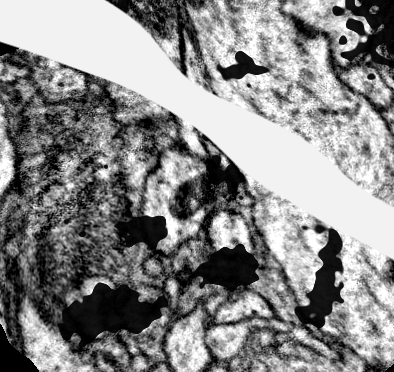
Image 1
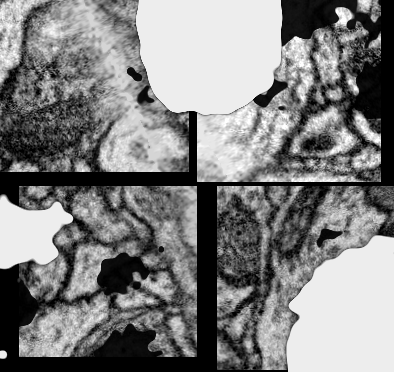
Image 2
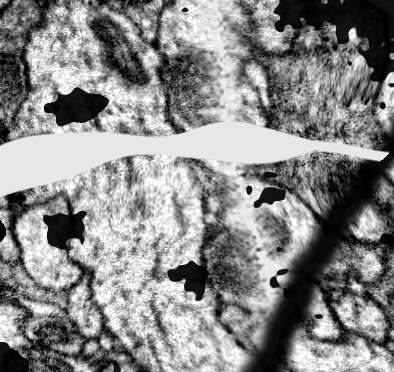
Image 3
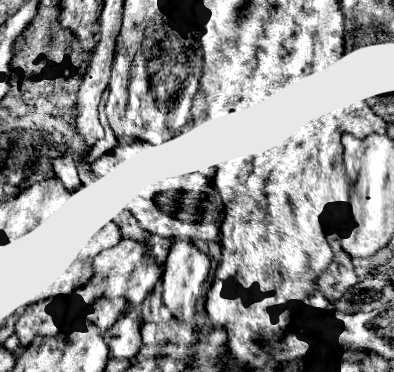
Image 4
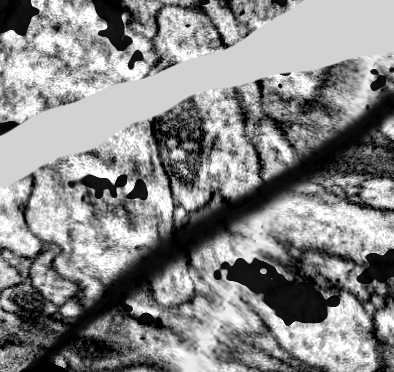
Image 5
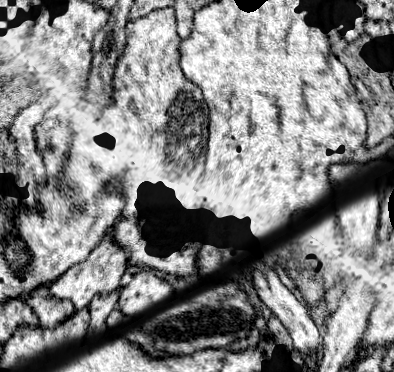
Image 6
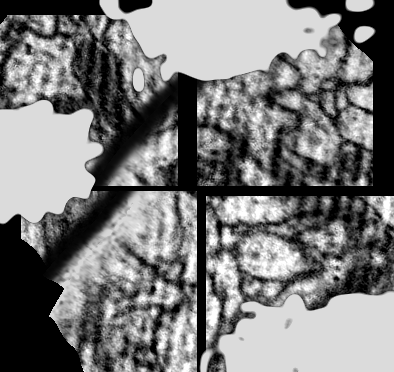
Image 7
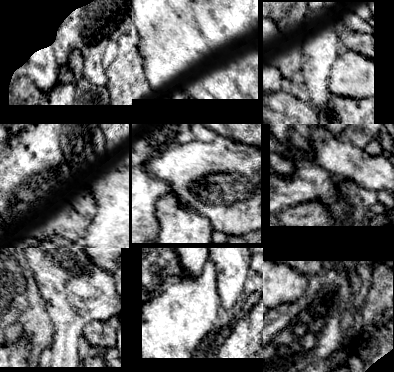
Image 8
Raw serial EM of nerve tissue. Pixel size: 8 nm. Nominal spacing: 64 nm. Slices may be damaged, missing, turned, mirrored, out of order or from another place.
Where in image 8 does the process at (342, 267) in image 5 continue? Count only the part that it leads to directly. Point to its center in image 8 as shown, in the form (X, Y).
(100, 335)

